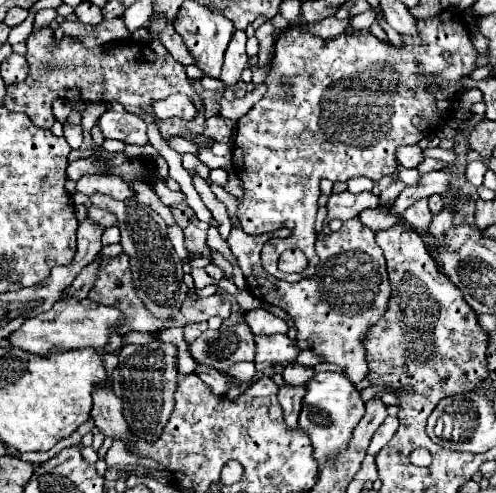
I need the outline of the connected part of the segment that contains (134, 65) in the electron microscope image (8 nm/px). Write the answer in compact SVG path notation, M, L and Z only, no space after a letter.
M50 27L32 33L26 39L26 59L30 65L30 73L22 83L8 85L8 95L4 101L4 107L10 111L26 113L34 125L42 129L50 129L56 123L56 117L52 115L52 101L64 99L64 101L120 101L126 111L140 113L140 109L152 113L150 101L164 99L172 93L186 93L188 97L194 97L194 105L200 107L198 115L192 121L174 117L166 121L156 121L158 129L164 139L170 139L172 135L180 135L182 129L190 129L192 133L202 133L204 129L204 115L202 115L202 97L192 89L190 79L184 73L184 67L168 57L158 57L148 43L122 43L116 49L96 47L86 49L78 41L64 37L58 44L53 42L54 32Z

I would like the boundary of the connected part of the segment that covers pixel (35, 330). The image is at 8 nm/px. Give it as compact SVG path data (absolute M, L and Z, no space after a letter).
M66 297L58 299L52 309L40 313L38 317L30 317L24 321L24 325L10 335L10 345L20 347L34 355L48 355L52 347L56 349L84 349L92 347L96 351L104 351L108 345L108 339L112 333L118 331L118 321L122 319L122 313L114 307L98 305L90 299L74 299Z

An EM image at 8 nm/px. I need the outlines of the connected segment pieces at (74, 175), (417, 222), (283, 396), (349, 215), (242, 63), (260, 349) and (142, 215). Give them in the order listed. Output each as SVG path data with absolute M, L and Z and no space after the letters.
M96 147L92 151L90 157L86 159L78 159L72 161L66 167L66 177L78 181L82 175L88 173L110 173L110 175L118 175L124 181L128 181L130 189L134 189L134 181L140 179L144 183L148 183L154 175L154 165L148 159L142 157L128 157L122 151L118 153L110 153L104 147Z
M420 199L420 201L416 201L412 207L408 207L408 209L404 211L402 219L404 219L408 225L416 227L416 229L422 229L422 231L428 229L428 225L430 225L430 221L432 221L432 213L428 211L428 199Z
M284 385L278 393L278 401L284 411L284 423L288 429L298 429L298 413L304 397L304 387L288 387Z
M344 191L344 193L332 193L330 199L328 199L328 217L324 221L324 225L328 225L332 219L342 219L342 221L348 221L348 219L354 219L360 211L364 209L374 209L380 205L380 197L370 193L370 191L364 191L364 193L350 193L350 191Z
M234 31L232 41L224 53L224 67L222 67L222 75L220 79L226 83L226 87L232 87L240 81L240 75L248 63L248 55L246 55L246 33L244 31Z
M256 335L256 361L294 363L298 349L288 335Z
M94 195L90 197L90 201L100 207L106 209L110 213L114 213L118 217L118 227L122 233L120 245L124 249L124 253L130 257L130 271L132 271L132 281L134 281L134 289L138 293L138 297L142 297L144 305L148 307L148 311L152 311L158 319L166 319L172 321L184 299L186 299L186 283L184 283L184 271L182 271L182 261L178 259L172 241L168 237L168 225L164 223L164 219L152 211L148 205L130 199L130 201L114 201L112 197L106 195Z

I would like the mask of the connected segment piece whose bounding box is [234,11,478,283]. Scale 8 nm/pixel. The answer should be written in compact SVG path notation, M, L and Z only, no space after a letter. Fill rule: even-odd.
M444 11L434 19L426 19L422 25L418 21L418 35L402 39L406 45L404 49L384 45L372 33L342 33L330 41L322 41L310 33L286 29L278 37L264 81L268 91L244 117L240 117L234 141L234 169L244 187L244 199L242 203L238 201L236 211L242 221L242 229L248 233L264 233L288 227L298 241L300 251L308 259L308 267L302 273L282 273L280 269L272 269L272 265L264 265L264 269L276 279L296 283L314 275L316 271L318 257L314 253L314 219L318 211L316 201L320 197L320 179L328 177L330 181L348 181L362 175L378 181L384 175L396 173L396 147L414 145L432 129L436 129L438 119L446 119L452 111L452 97L462 91L458 79L462 75L470 75L470 71L476 67L478 53L468 37L460 13ZM284 75L292 75L292 97L288 99L280 95L280 77ZM428 83L436 83L438 89L426 91ZM414 115L422 115L422 123L418 127L412 125Z

